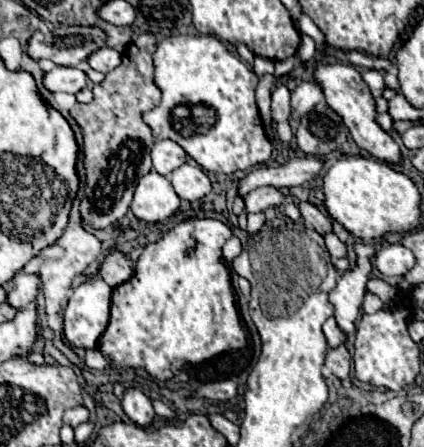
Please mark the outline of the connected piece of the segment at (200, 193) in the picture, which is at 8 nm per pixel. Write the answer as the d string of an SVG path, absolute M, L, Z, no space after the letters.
M182 165L172 173L172 185L180 199L200 201L212 191L212 181L198 165Z

